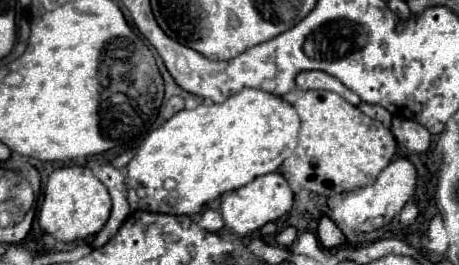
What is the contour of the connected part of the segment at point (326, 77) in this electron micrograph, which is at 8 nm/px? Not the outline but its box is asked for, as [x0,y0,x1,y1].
[296,69,360,105]

